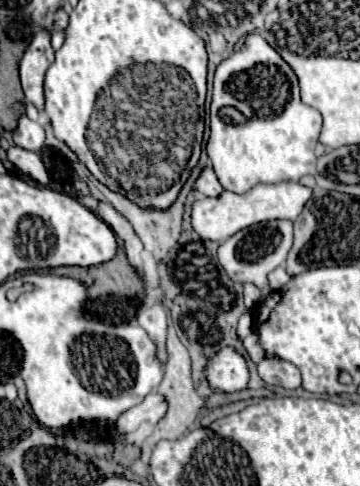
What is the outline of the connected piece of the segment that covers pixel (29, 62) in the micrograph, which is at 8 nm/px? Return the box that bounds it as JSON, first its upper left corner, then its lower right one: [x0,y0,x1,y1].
[19,28,55,110]

